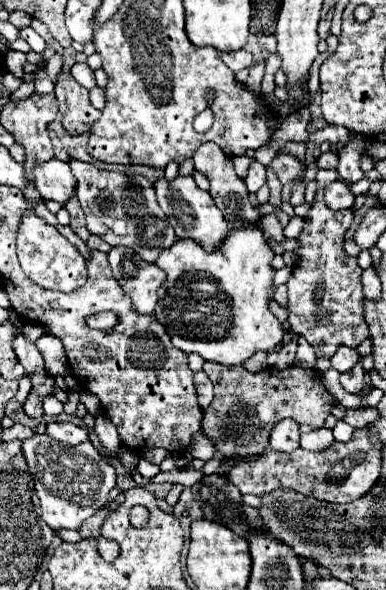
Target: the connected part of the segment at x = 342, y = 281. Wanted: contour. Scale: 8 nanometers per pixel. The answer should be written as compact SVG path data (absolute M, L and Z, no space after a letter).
M317 171L317 195L313 209L305 217L303 233L299 235L301 247L295 251L299 263L293 269L293 275L287 283L289 287L289 317L287 323L291 331L303 335L313 347L317 357L329 359L339 345L359 347L361 341L369 339L369 325L365 323L363 311L363 269L357 259L349 257L343 251L343 235L354 219L353 212L339 212L327 208L324 202L324 190L329 183L337 179L337 171Z

